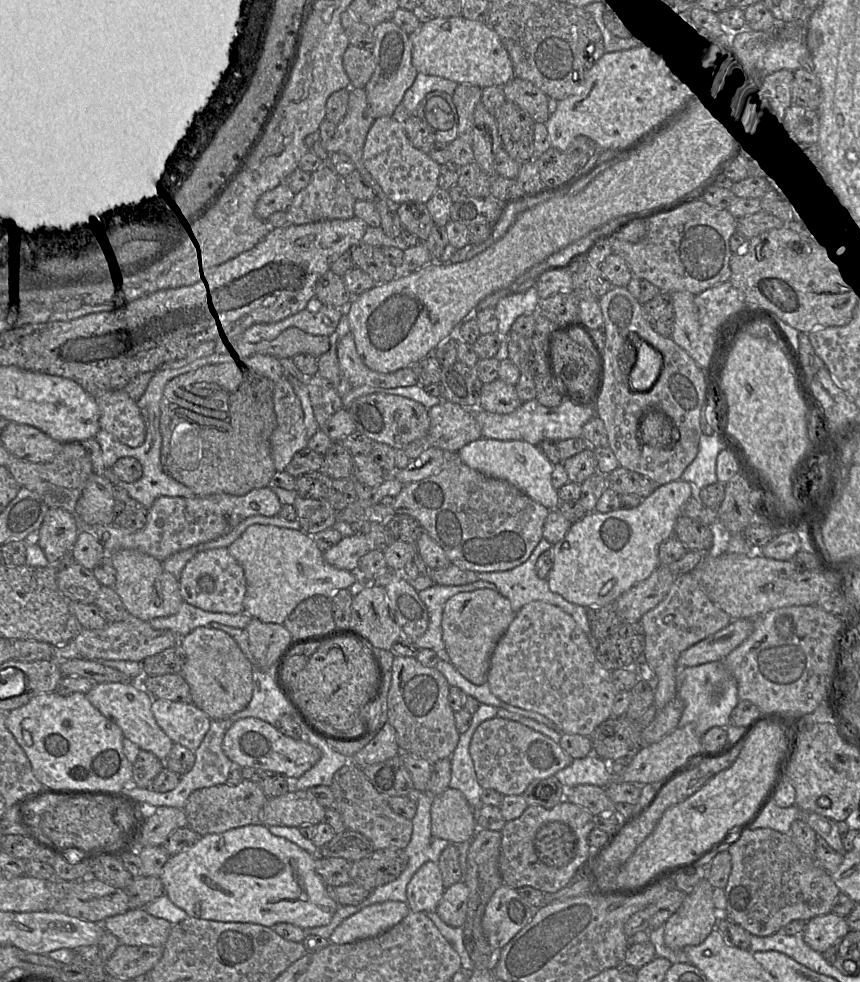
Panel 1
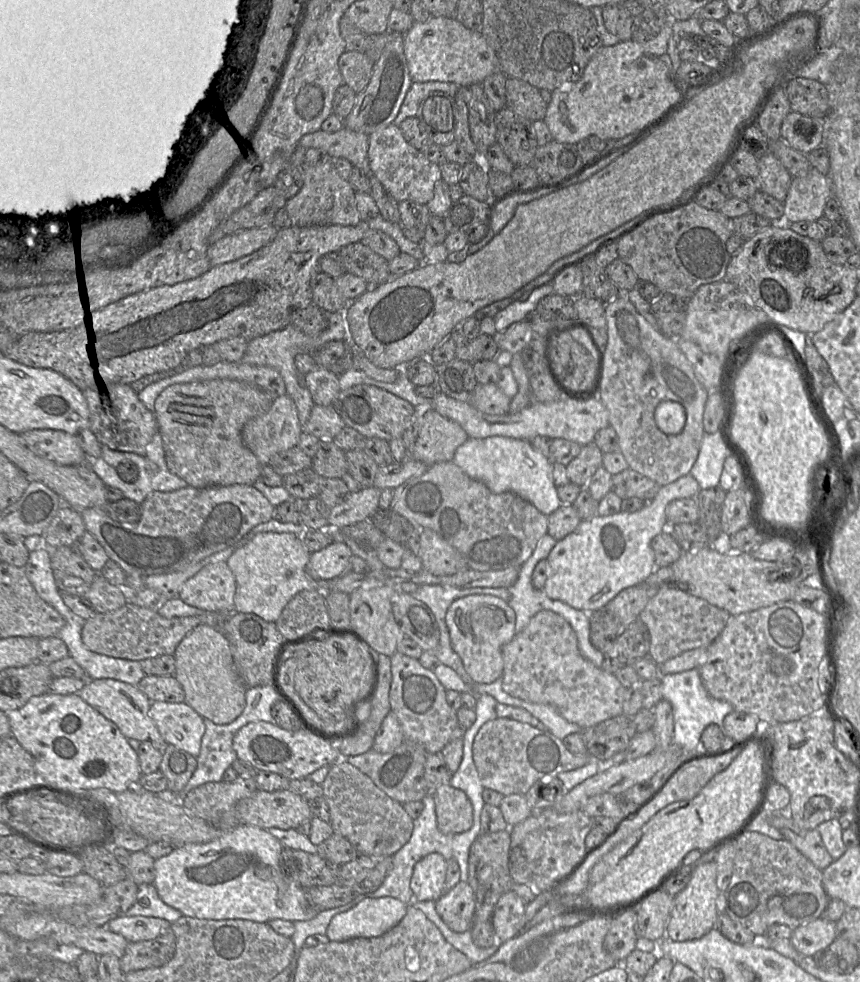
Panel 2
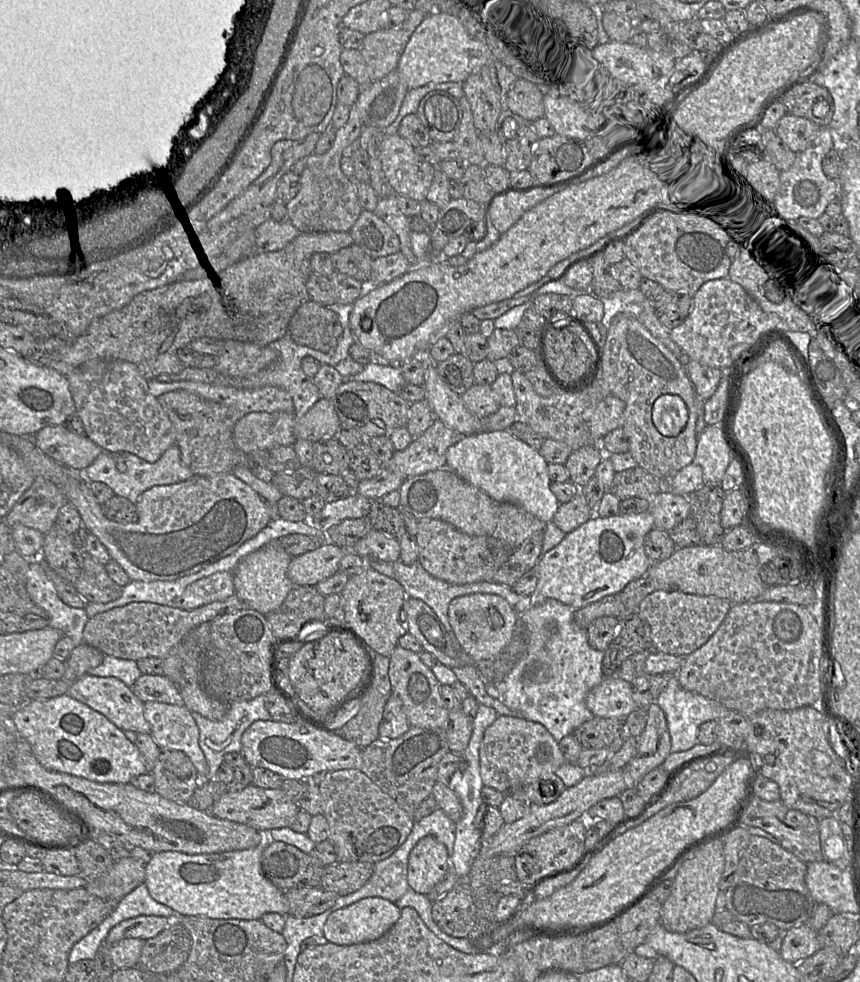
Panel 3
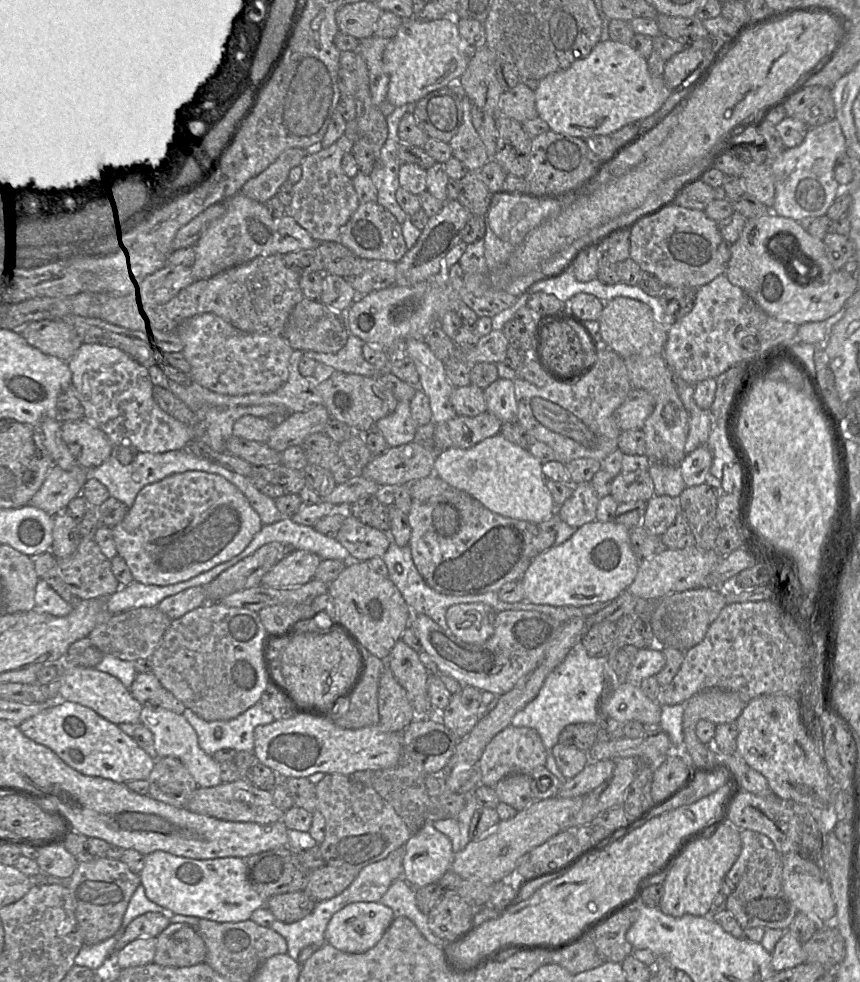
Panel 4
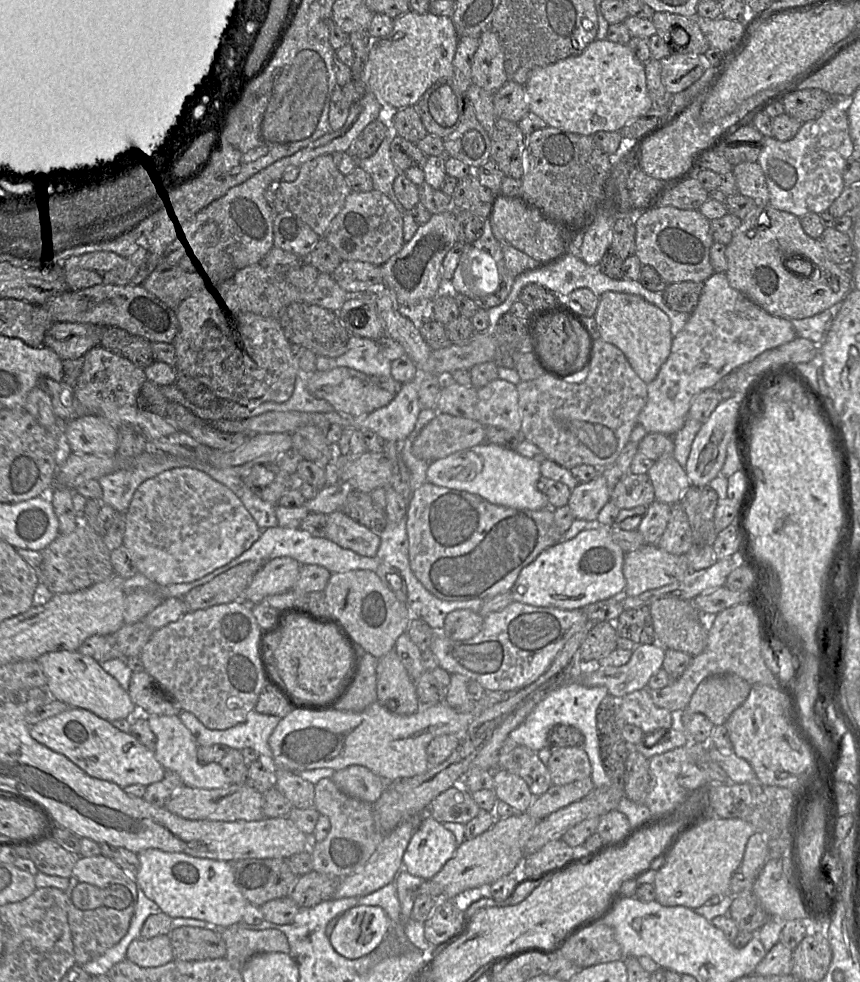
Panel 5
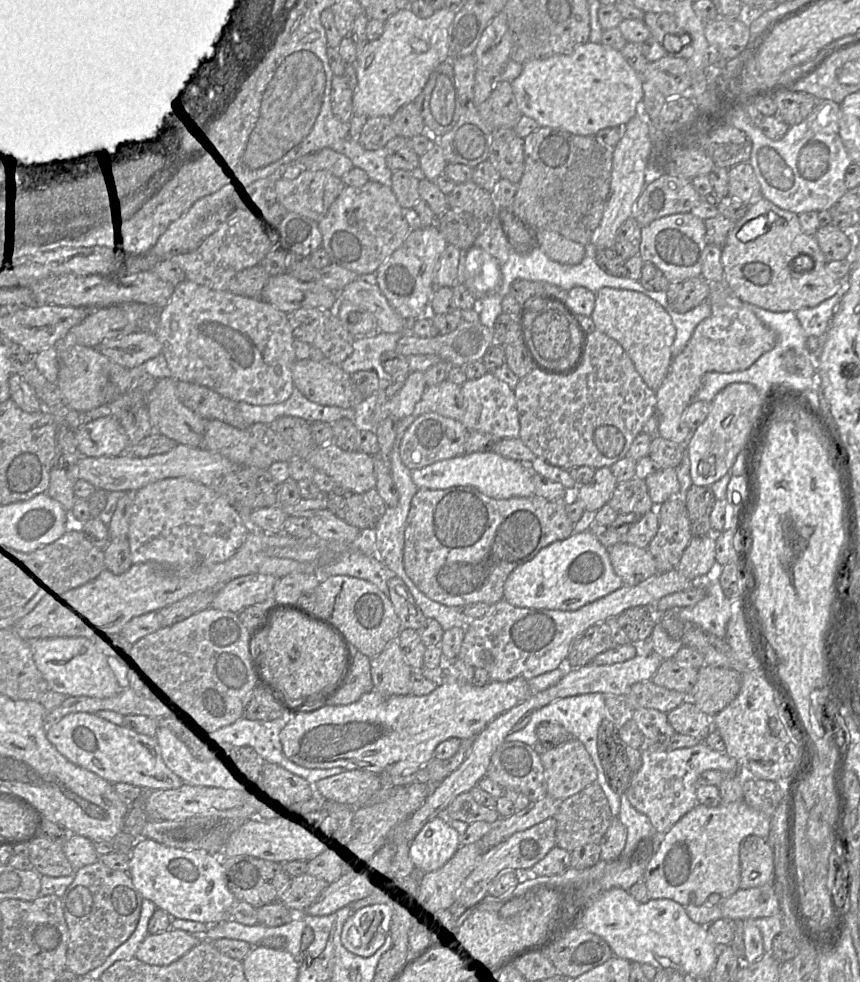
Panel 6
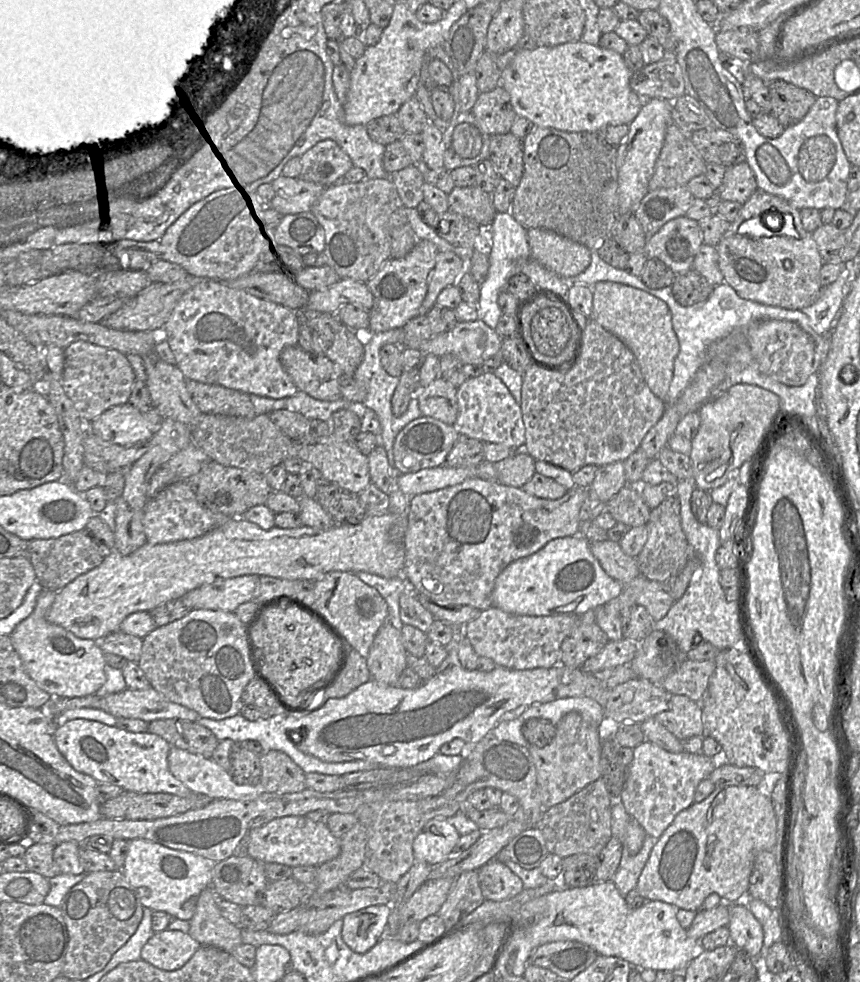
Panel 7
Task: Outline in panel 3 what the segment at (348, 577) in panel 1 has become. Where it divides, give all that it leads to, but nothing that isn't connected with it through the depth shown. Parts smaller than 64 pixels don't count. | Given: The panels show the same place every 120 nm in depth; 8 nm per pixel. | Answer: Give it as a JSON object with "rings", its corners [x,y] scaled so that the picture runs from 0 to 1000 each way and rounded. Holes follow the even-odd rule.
{"rings":[[[322,552],[284,566],[270,581],[273,606],[285,618],[298,621],[305,626],[320,622],[342,598],[334,586],[341,567],[336,566]]]}

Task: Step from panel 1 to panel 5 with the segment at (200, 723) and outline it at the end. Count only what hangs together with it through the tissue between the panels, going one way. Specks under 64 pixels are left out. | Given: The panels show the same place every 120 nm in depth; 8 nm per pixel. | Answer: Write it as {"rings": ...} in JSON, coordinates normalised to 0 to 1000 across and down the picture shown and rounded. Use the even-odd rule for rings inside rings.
{"rings":[[[169,728],[174,741],[181,749],[181,763],[179,765],[184,776],[192,782],[205,786],[214,799],[233,803],[260,802],[270,797],[263,790],[255,777],[236,778],[230,775],[230,758],[221,743],[212,736],[206,728]]]}

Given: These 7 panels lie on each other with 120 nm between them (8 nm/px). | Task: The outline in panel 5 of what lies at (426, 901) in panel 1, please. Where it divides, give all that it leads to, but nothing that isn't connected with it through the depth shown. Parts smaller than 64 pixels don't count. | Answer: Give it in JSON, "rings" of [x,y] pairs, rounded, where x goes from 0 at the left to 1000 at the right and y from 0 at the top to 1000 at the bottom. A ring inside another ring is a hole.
{"rings":[[[494,829],[470,869],[467,886],[500,896],[527,873],[531,863],[528,849]]]}

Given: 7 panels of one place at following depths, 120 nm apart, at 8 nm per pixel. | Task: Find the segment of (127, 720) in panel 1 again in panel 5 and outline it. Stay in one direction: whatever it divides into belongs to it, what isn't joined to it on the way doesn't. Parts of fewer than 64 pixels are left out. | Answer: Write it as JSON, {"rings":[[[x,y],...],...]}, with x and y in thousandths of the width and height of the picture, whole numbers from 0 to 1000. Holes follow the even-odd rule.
{"rings":[[[70,662],[48,667],[43,671],[53,690],[53,703],[62,712],[66,712],[84,721],[97,721],[124,734],[152,732],[163,726],[152,713],[149,704],[126,686],[117,677],[106,669],[90,664]]]}

